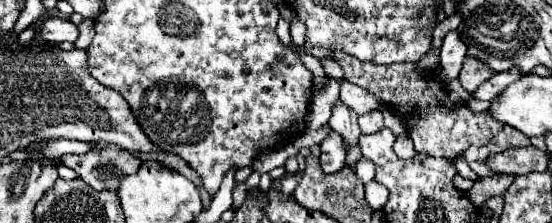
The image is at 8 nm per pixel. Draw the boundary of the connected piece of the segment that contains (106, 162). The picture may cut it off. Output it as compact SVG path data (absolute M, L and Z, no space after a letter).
M92 142L92 148L86 154L64 154L60 158L60 162L68 168L72 168L78 178L82 178L90 188L94 190L118 190L118 184L124 176L134 174L142 160L138 156L134 156L132 152L116 146L116 144L108 144L108 142Z

